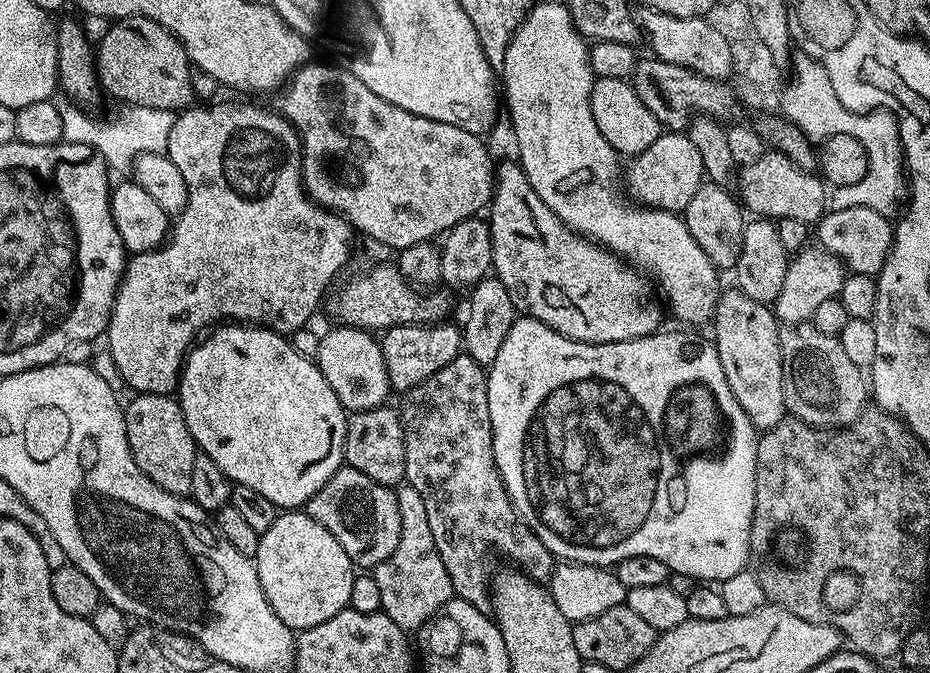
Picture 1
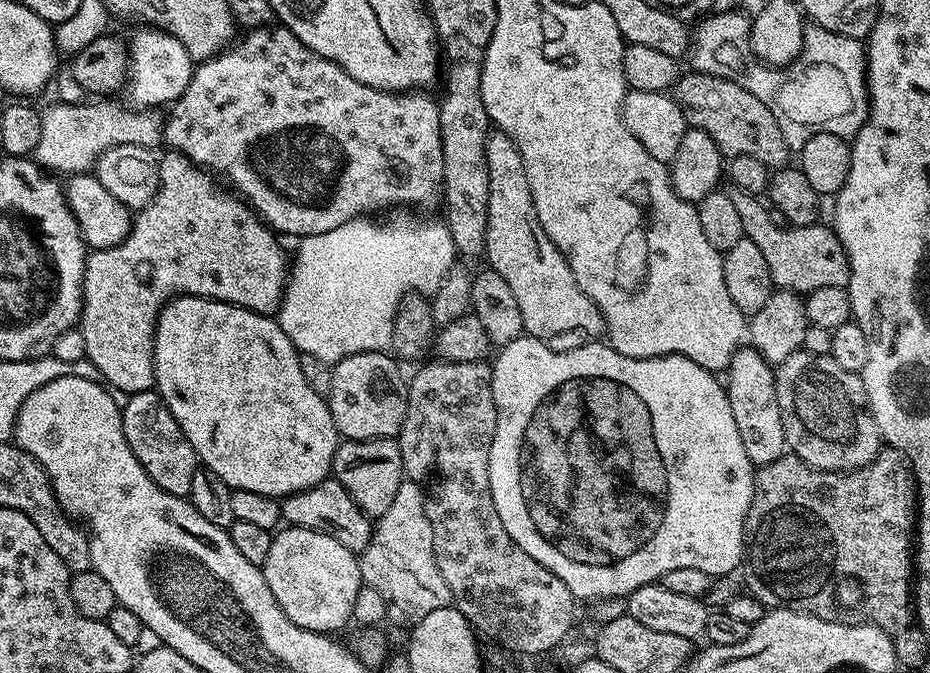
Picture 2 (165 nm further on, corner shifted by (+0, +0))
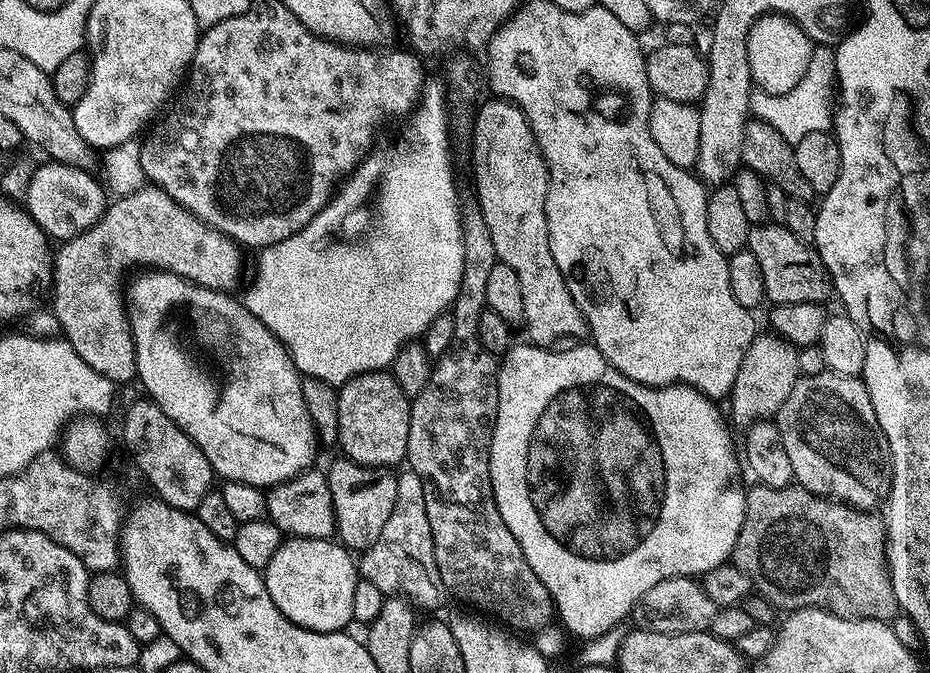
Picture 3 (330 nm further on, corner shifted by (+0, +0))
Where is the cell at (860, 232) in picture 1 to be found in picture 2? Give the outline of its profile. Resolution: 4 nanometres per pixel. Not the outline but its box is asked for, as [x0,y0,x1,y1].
[728,190,852,294]

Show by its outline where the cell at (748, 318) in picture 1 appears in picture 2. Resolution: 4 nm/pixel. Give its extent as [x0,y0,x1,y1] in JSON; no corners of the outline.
[726,346,785,466]

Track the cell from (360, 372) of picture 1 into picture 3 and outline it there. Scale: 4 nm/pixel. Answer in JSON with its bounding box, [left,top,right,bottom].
[338,371,410,468]

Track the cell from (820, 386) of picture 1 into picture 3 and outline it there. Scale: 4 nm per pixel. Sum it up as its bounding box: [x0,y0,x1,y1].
[774,371,892,510]

